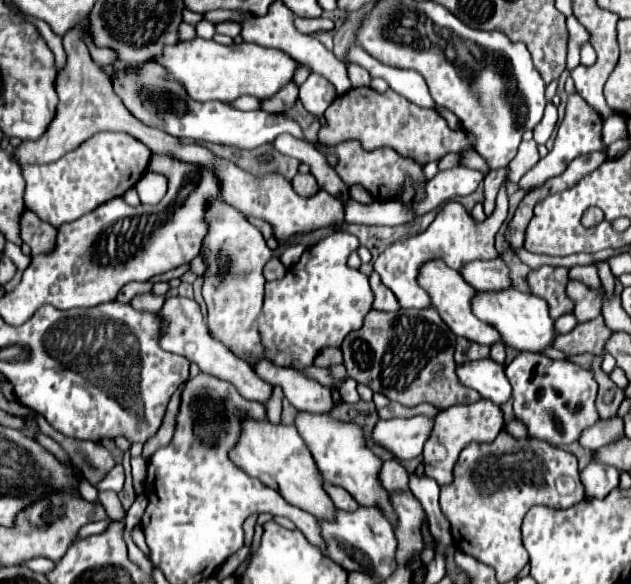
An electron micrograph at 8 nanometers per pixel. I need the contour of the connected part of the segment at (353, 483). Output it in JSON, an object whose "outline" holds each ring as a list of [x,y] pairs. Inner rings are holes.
{"outline":[[[298,411],[294,425],[298,427],[298,433],[302,435],[310,453],[314,455],[316,467],[318,467],[318,471],[322,471],[322,477],[326,481],[346,489],[360,505],[378,505],[386,513],[388,521],[392,525],[396,523],[396,515],[388,501],[388,491],[380,483],[382,461],[366,445],[360,425],[344,423],[330,415],[314,415],[308,411]]]}

